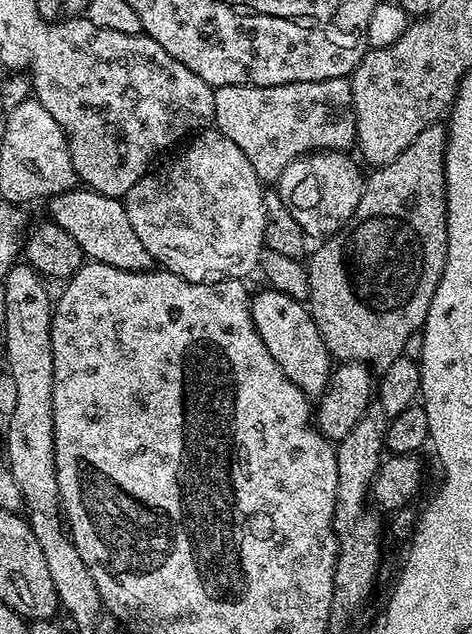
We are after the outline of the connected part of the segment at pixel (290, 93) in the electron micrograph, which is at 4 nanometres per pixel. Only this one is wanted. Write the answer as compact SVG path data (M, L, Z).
M348 78L295 82L294 84L282 84L281 86L217 86L210 98L210 110L214 115L215 129L230 140L234 140L234 144L238 144L238 148L242 148L246 160L250 160L250 168L254 168L254 172L260 178L261 183L264 184L276 184L283 172L286 171L286 166L296 158L319 151L348 152L356 146L356 113L352 110L352 83Z

